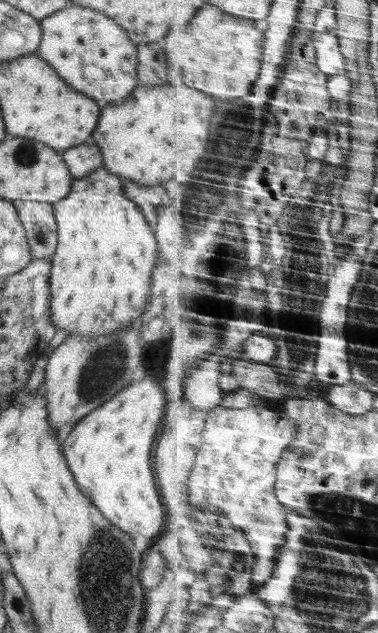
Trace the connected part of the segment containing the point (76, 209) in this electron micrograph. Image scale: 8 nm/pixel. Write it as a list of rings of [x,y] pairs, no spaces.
[[[103,166],[98,167],[84,178],[76,178],[66,198],[53,204],[57,247],[50,258],[51,322],[68,335],[91,338],[107,332],[118,332],[131,322],[137,323],[147,307],[151,294],[151,274],[159,258],[159,243],[139,206],[125,197],[122,181]]]

